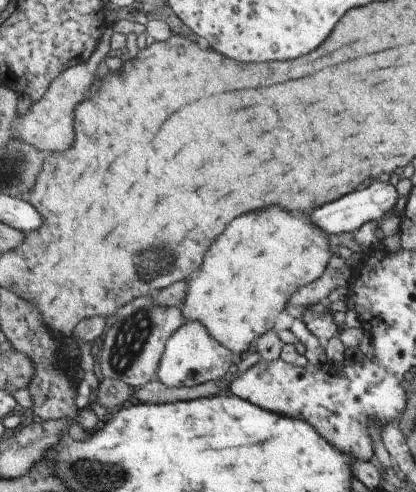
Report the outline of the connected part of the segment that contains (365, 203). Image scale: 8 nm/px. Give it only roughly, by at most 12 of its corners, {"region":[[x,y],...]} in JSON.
{"region":[[396,186],[368,188],[310,214],[326,234],[355,231],[394,210]]}

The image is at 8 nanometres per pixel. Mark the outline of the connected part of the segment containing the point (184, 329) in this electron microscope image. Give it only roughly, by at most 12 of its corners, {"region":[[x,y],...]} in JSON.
{"region":[[198,320],[168,338],[156,370],[167,387],[219,381],[236,354]]}

